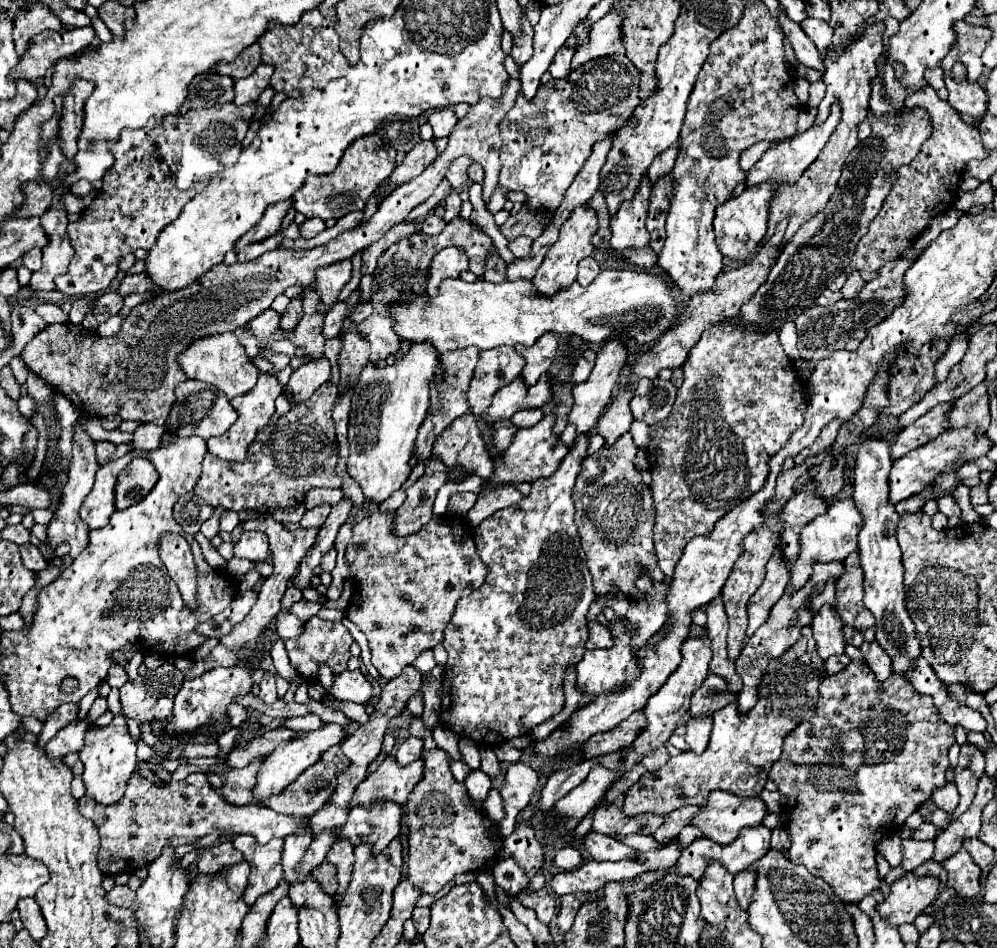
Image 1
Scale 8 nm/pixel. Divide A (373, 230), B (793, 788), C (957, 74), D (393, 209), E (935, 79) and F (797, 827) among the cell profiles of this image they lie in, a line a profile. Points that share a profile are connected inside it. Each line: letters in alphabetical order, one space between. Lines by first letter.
A D
B F
C
E

